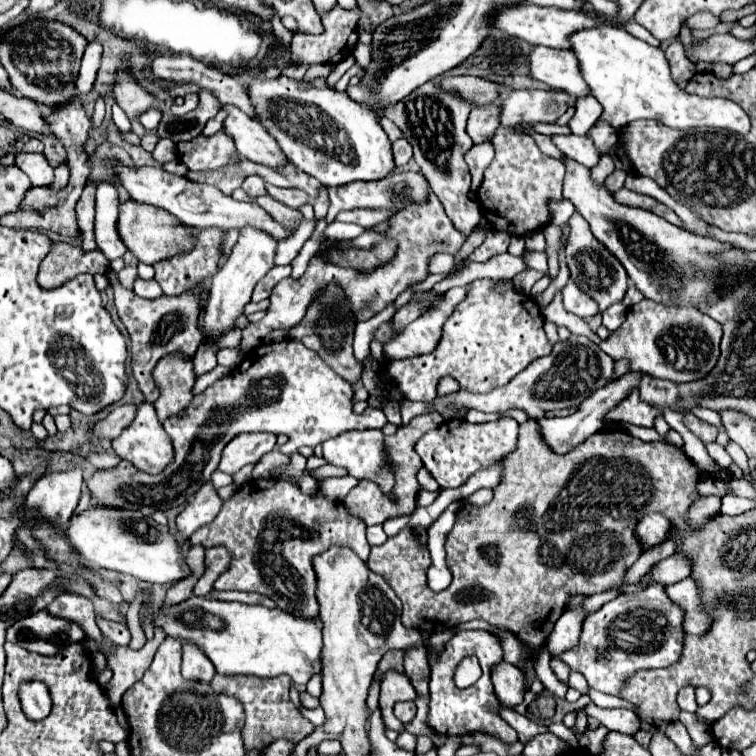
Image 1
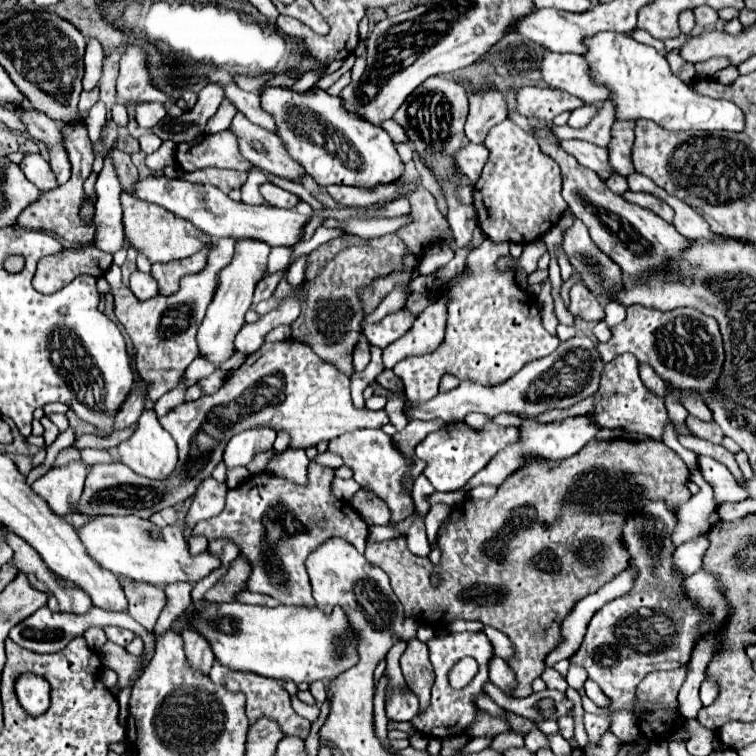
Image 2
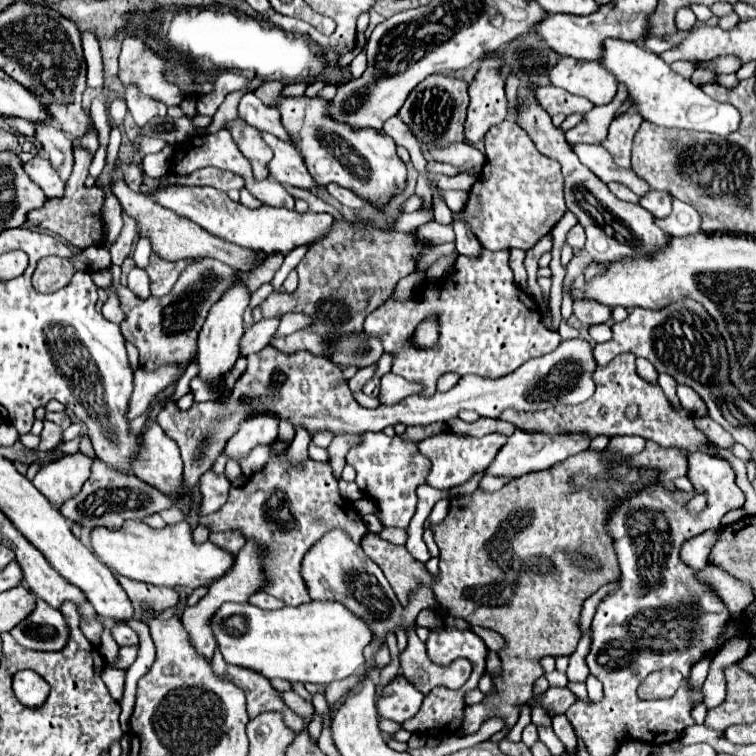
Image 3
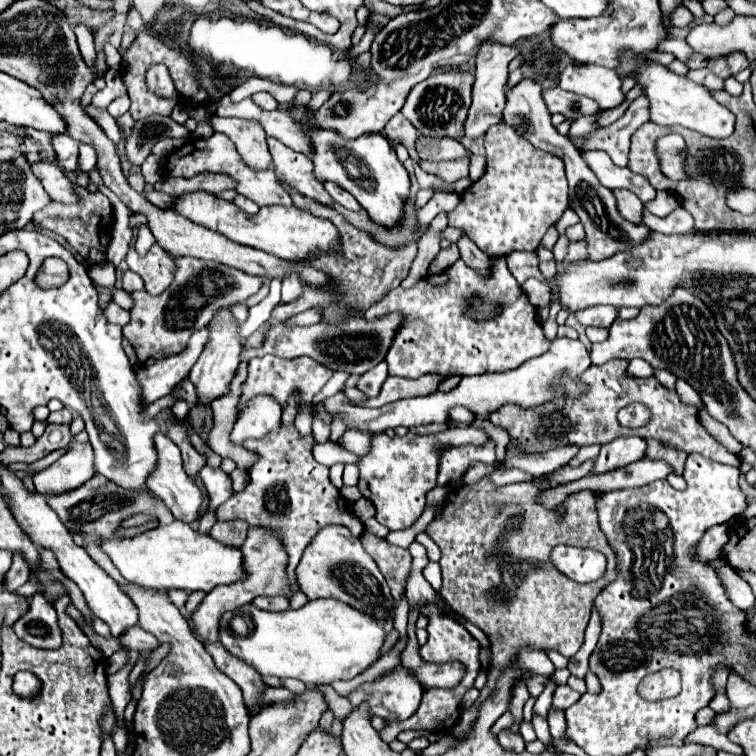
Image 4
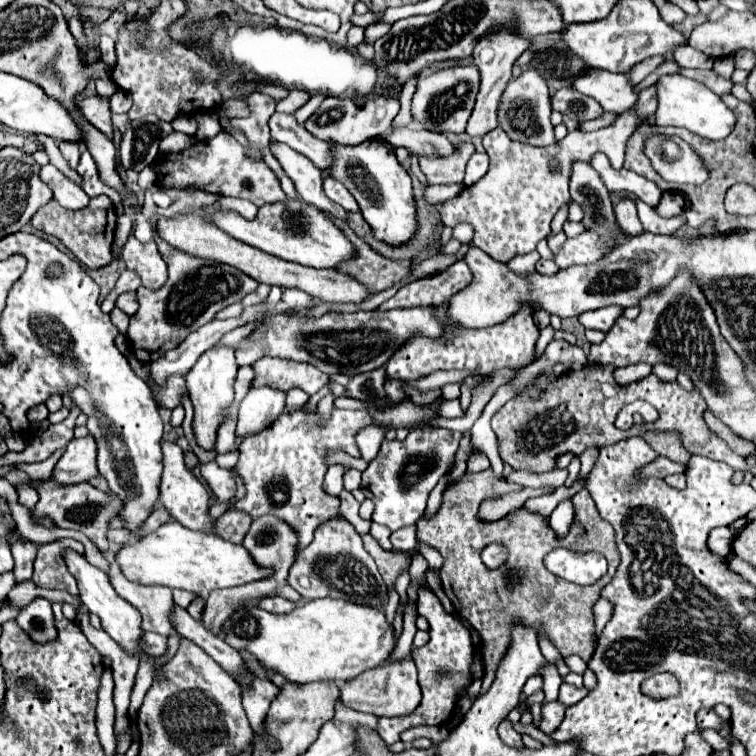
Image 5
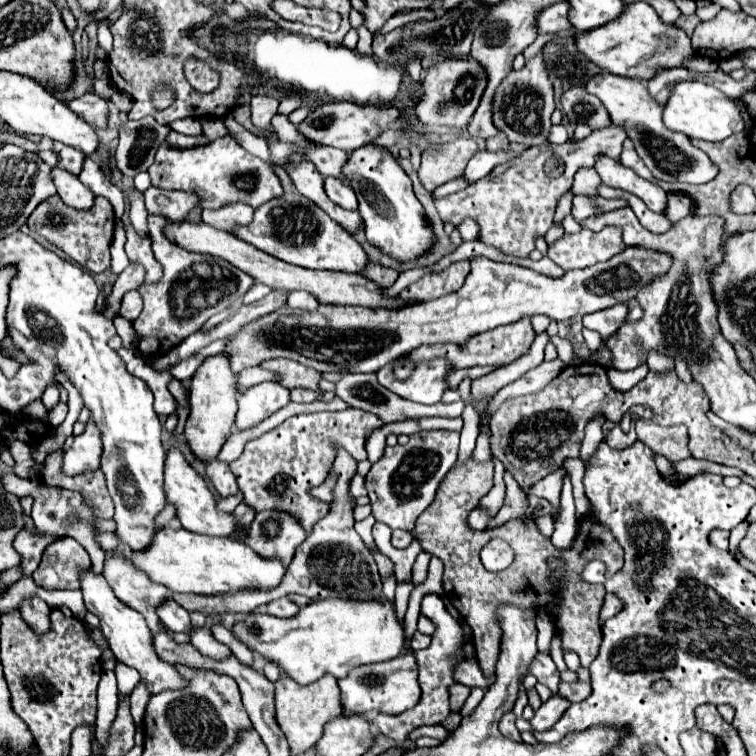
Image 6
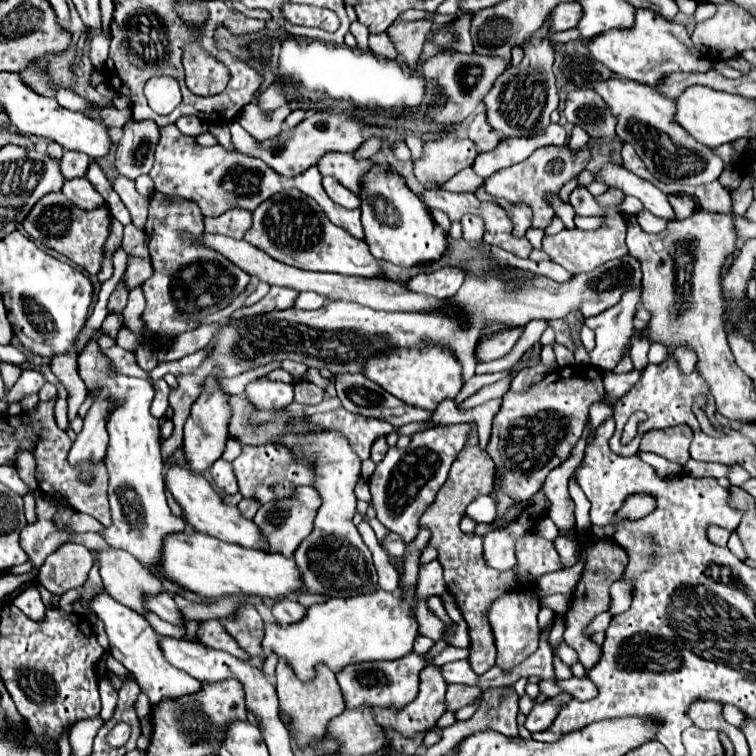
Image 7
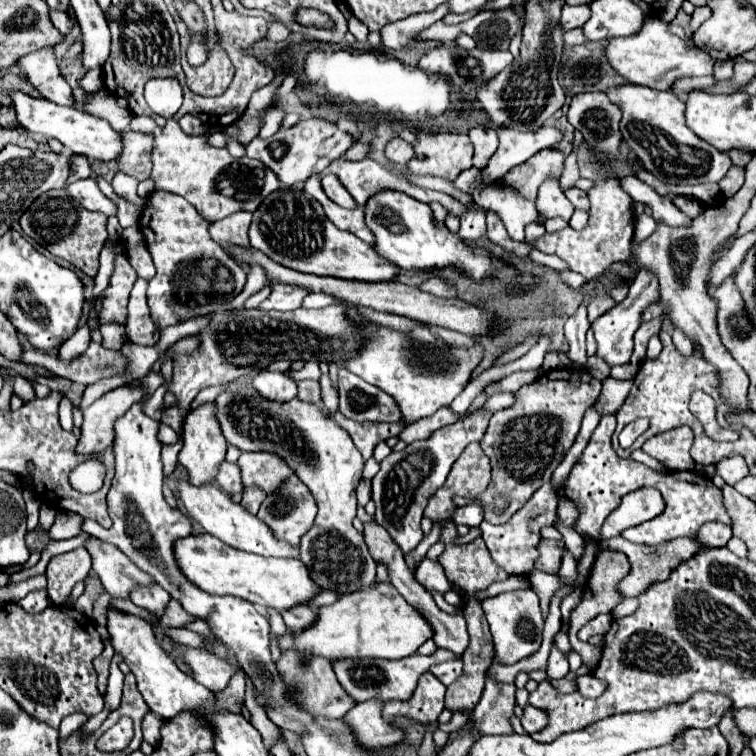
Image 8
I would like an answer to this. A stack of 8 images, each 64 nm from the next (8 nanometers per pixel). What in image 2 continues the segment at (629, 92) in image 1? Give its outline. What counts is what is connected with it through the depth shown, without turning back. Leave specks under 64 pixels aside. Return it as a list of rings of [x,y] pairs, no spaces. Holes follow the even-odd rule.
[[[600,32],[598,36],[586,40],[586,44],[588,44],[588,54],[584,58],[588,60],[592,68],[594,80],[610,88],[610,98],[616,102],[616,118],[624,118],[624,120],[646,118],[668,130],[718,130],[718,132],[720,130],[728,130],[728,132],[742,130],[744,116],[736,104],[730,104],[728,100],[714,100],[714,98],[702,96],[696,90],[692,90],[690,84],[682,82],[678,76],[670,72],[670,66],[664,54],[656,52],[654,48],[636,42],[632,36],[620,36],[618,32]]]

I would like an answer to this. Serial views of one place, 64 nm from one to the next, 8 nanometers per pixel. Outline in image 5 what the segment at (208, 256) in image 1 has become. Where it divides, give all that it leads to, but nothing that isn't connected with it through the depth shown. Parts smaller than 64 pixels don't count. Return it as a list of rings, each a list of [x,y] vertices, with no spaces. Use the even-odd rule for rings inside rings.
[[[130,234],[124,246],[124,262],[126,262],[126,268],[140,274],[142,284],[146,288],[156,290],[166,282],[166,264],[158,256],[156,244],[152,240],[142,244],[140,240],[134,238],[134,234]]]

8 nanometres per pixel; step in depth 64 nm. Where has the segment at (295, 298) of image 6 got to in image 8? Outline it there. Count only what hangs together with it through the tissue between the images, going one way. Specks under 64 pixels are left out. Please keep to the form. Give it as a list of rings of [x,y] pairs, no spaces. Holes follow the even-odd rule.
[[[308,294],[306,300],[302,302],[304,308],[324,308],[324,306],[330,306],[330,304],[338,304],[340,300],[336,300],[334,296],[328,296],[328,294]]]

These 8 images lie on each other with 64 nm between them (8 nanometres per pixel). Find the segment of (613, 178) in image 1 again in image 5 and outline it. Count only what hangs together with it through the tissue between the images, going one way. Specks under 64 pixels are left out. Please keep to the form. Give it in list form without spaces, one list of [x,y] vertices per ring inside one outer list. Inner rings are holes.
[[[624,198],[624,200],[618,200],[614,204],[614,218],[616,218],[616,224],[620,228],[620,232],[628,238],[634,238],[634,236],[640,236],[644,234],[644,228],[638,220],[638,214],[636,214],[636,206],[632,200]]]

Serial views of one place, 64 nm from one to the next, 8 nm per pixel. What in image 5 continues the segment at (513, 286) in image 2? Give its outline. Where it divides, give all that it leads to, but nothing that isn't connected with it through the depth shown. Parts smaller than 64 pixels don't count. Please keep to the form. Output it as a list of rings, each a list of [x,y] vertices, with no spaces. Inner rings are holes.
[[[460,260],[452,264],[448,270],[416,280],[396,292],[394,298],[386,300],[380,310],[390,310],[390,308],[412,308],[412,306],[422,306],[430,304],[438,308],[438,316],[446,312],[446,300],[460,292],[468,282],[472,280],[472,272],[468,270],[466,262]],[[522,308],[518,316],[482,330],[454,330],[446,326],[446,332],[438,340],[422,340],[414,336],[410,344],[404,344],[386,364],[386,372],[394,380],[414,380],[434,370],[478,370],[490,374],[500,368],[518,368],[534,358],[534,344],[538,340],[538,328],[532,320],[530,308]]]

